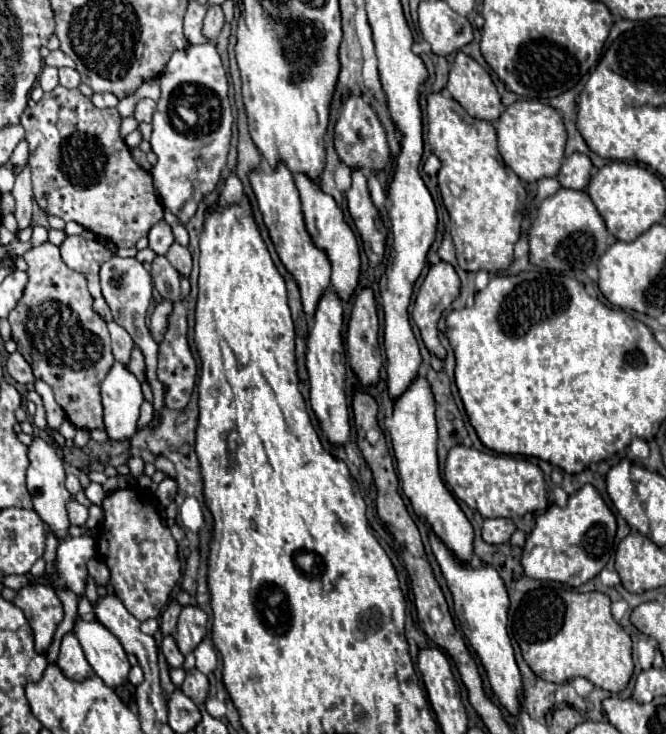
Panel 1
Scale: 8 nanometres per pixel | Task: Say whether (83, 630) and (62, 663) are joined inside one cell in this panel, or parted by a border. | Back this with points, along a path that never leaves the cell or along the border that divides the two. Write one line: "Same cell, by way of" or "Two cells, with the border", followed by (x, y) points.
Two cells, with the border (71, 632), (77, 637), (78, 644), (81, 644), (82, 652), (84, 652), (86, 660), (93, 668), (96, 676)

